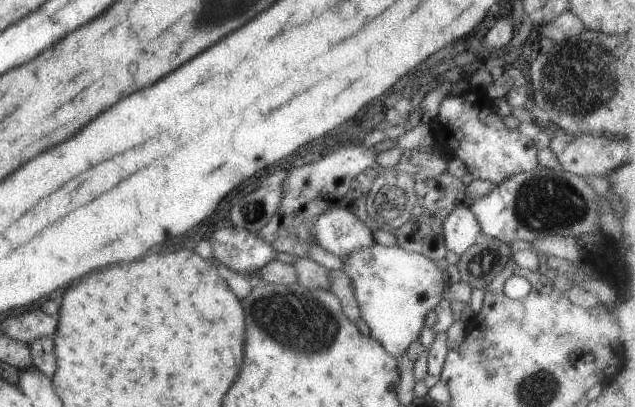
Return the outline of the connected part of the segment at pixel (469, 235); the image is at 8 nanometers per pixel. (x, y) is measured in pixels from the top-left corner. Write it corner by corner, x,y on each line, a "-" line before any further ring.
455,207
441,227
443,243
448,251
461,256
474,243
480,233
479,223
469,207

